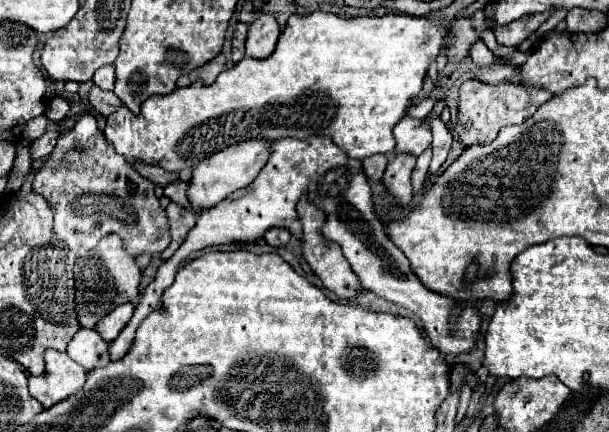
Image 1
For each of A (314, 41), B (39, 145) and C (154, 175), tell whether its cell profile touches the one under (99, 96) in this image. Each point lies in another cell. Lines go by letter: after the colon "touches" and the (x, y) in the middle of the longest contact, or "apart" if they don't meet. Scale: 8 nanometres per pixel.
A: touches (114, 111)
B: apart
C: apart

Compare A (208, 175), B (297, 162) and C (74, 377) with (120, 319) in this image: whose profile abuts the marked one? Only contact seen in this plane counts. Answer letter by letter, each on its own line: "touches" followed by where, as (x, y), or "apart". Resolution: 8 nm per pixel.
A: apart
B: touches (126, 324)
C: apart

